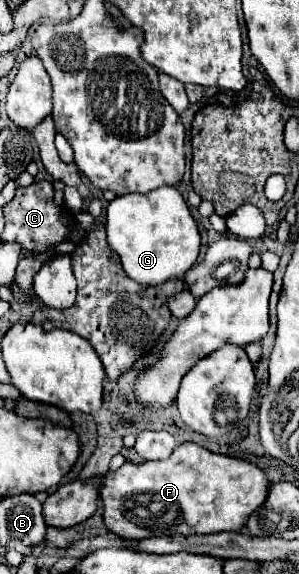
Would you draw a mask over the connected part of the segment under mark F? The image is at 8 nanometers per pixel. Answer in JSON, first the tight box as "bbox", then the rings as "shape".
{"bbox":[101,443,271,539],"shape":[[[181,443],[175,447],[169,459],[147,461],[141,465],[125,463],[117,471],[109,471],[105,477],[105,487],[101,489],[103,501],[103,521],[111,533],[121,539],[145,539],[155,535],[197,535],[197,533],[219,533],[219,531],[241,531],[247,517],[265,505],[271,481],[263,469],[245,459],[235,459],[229,455],[211,453],[195,443]]]}

